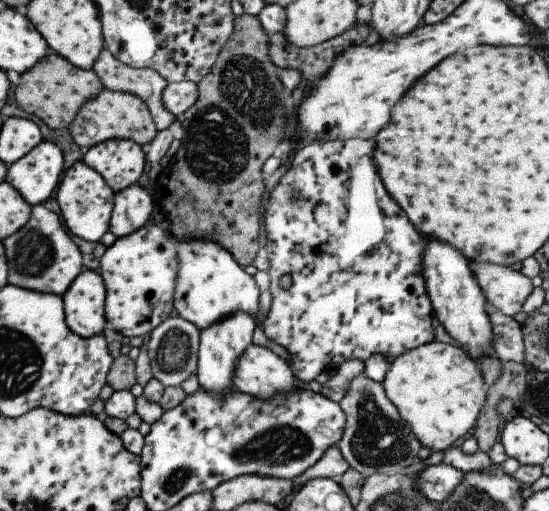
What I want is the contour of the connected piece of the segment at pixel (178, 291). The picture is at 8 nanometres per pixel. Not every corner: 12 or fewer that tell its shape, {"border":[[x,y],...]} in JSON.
{"border":[[177,242],[172,303],[200,331],[258,320],[258,286],[224,248]]}

